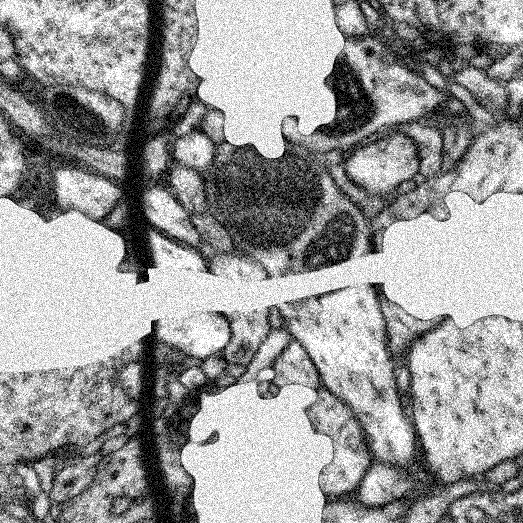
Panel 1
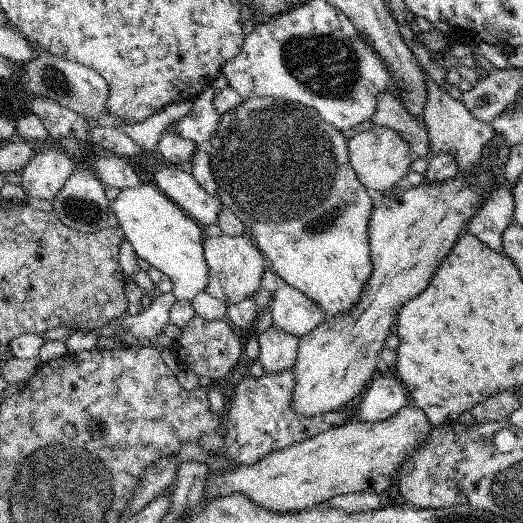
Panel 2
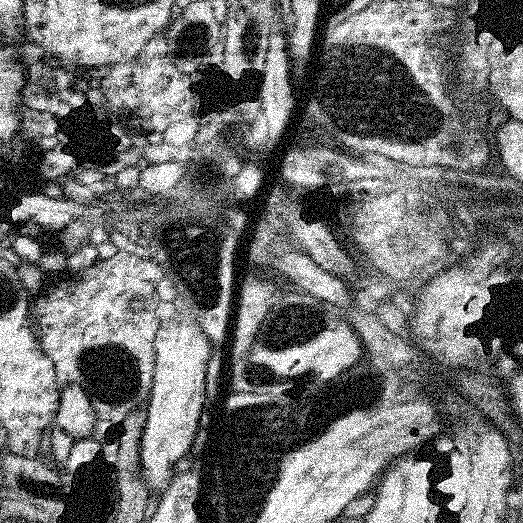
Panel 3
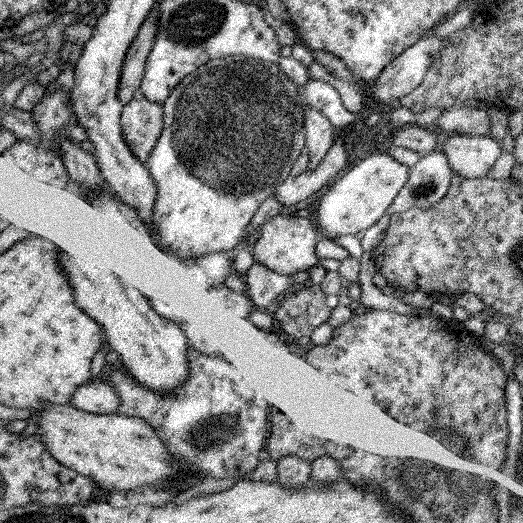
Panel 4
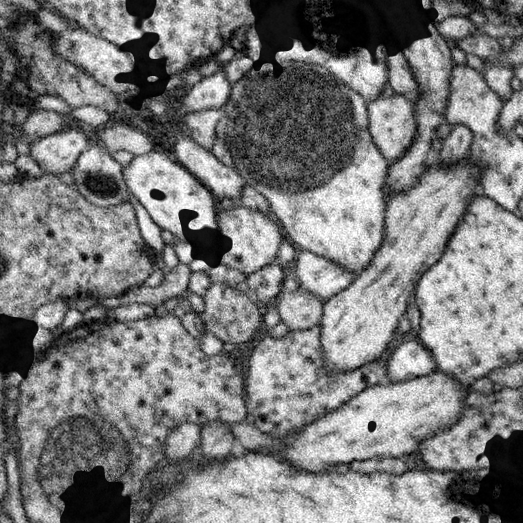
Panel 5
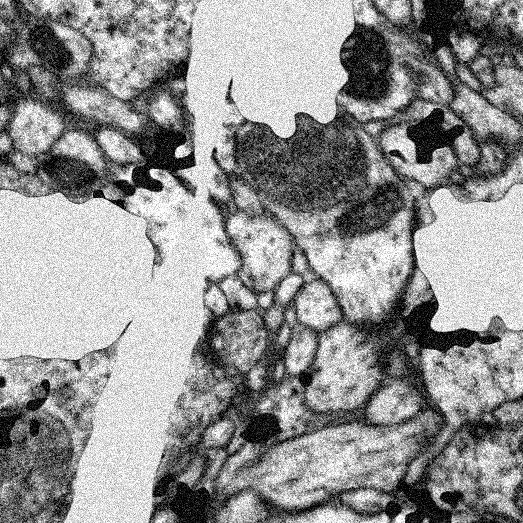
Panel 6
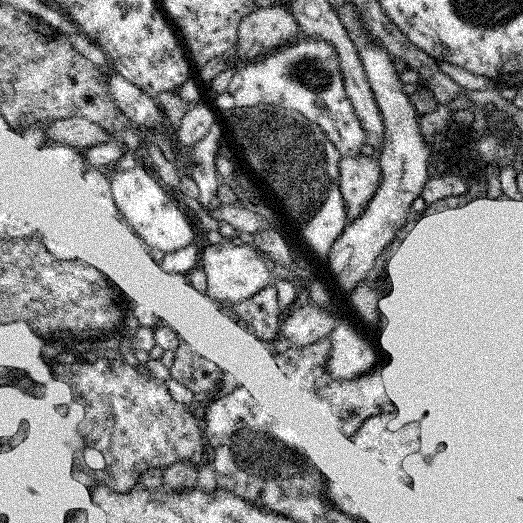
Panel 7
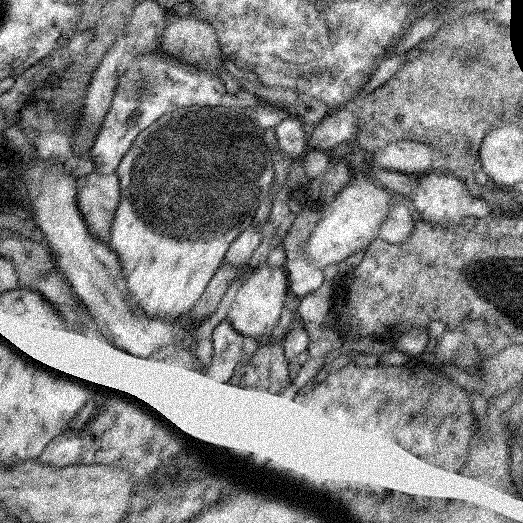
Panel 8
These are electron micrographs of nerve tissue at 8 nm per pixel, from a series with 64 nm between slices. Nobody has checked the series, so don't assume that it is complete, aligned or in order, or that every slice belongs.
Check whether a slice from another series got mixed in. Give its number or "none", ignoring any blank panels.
3

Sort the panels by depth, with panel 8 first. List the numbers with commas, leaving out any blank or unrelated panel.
8, 7, 4, 5, 2, 6, 1

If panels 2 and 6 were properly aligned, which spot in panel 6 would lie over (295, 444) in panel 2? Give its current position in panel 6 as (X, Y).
(311, 435)

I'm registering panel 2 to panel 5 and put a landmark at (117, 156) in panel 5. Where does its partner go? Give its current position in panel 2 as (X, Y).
(99, 187)

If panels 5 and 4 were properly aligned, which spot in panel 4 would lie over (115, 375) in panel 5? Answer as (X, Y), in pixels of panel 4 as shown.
(417, 373)

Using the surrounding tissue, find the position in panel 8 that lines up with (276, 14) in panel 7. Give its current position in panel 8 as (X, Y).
(177, 22)

